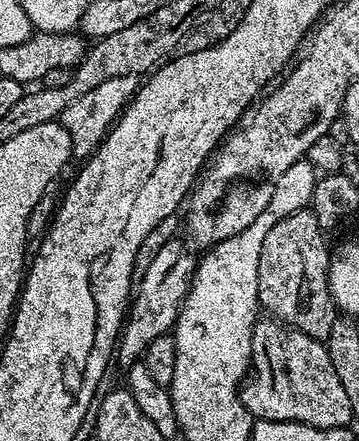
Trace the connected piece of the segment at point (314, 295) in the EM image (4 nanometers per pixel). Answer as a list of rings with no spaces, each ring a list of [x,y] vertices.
[[[311,209],[294,212],[292,216],[278,221],[266,233],[266,241],[262,241],[262,254],[258,257],[258,297],[260,307],[271,318],[288,324],[288,326],[306,333],[310,337],[327,341],[330,329],[334,329],[338,318],[338,308],[328,288],[328,264],[330,262],[330,246],[324,240],[326,231],[320,227],[318,217]]]

